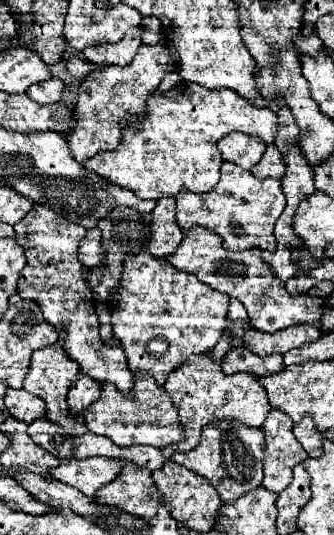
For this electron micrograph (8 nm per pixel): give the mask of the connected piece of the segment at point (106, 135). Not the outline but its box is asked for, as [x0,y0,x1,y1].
[68,40,178,162]

